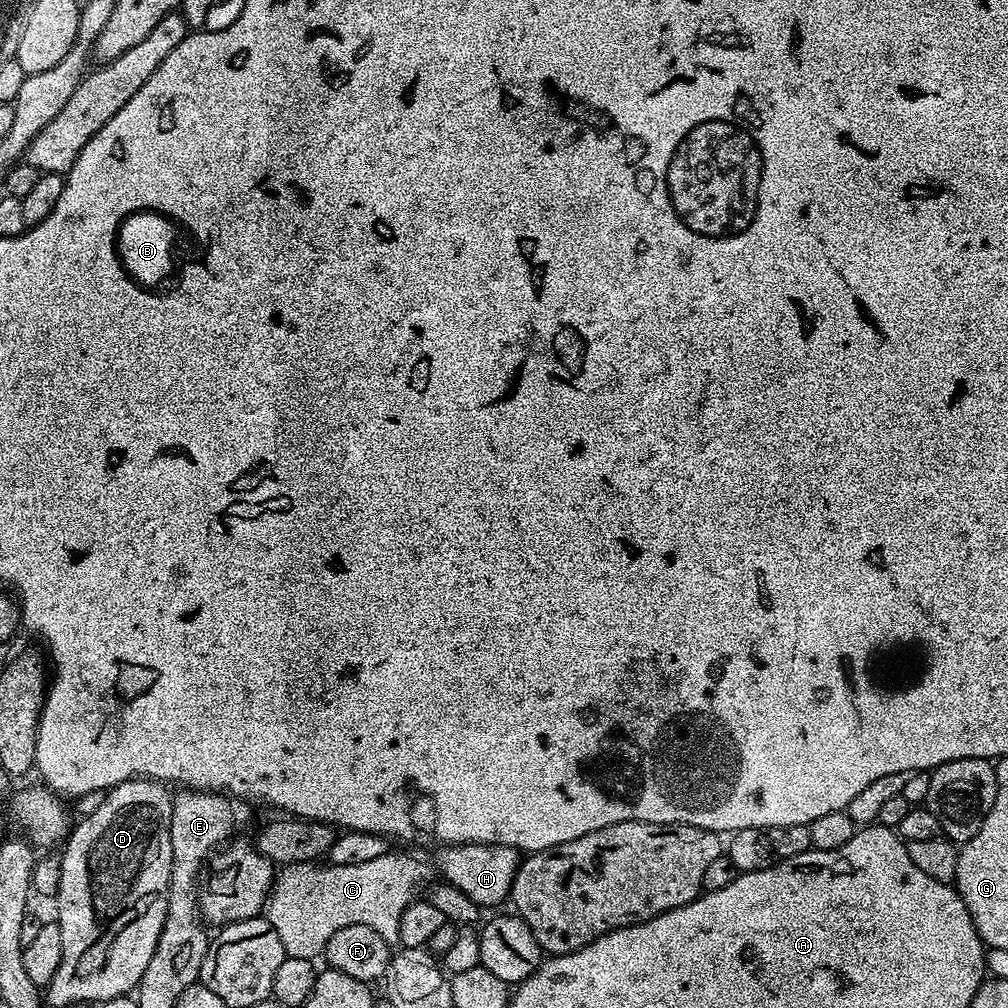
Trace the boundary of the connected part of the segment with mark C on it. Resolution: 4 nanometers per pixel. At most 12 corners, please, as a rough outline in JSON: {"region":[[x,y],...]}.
{"region":[[396,850],[289,864],[266,919],[315,961],[342,926],[394,946],[435,869]]}

